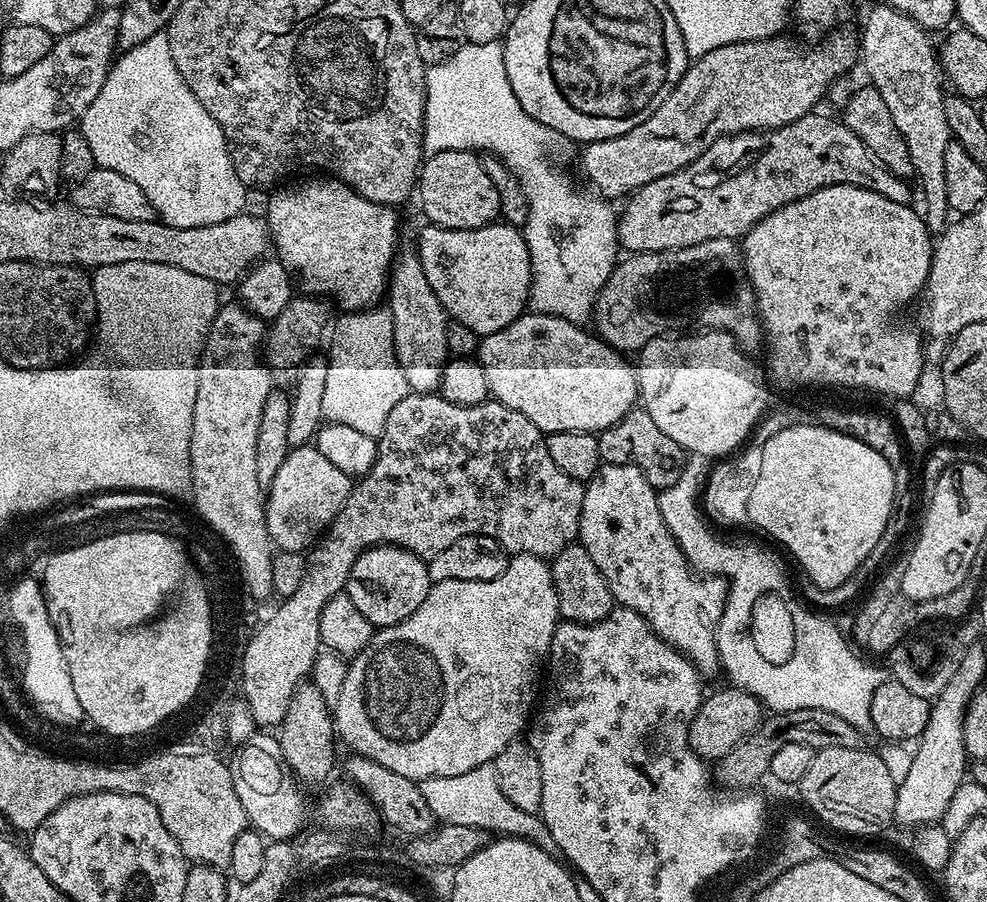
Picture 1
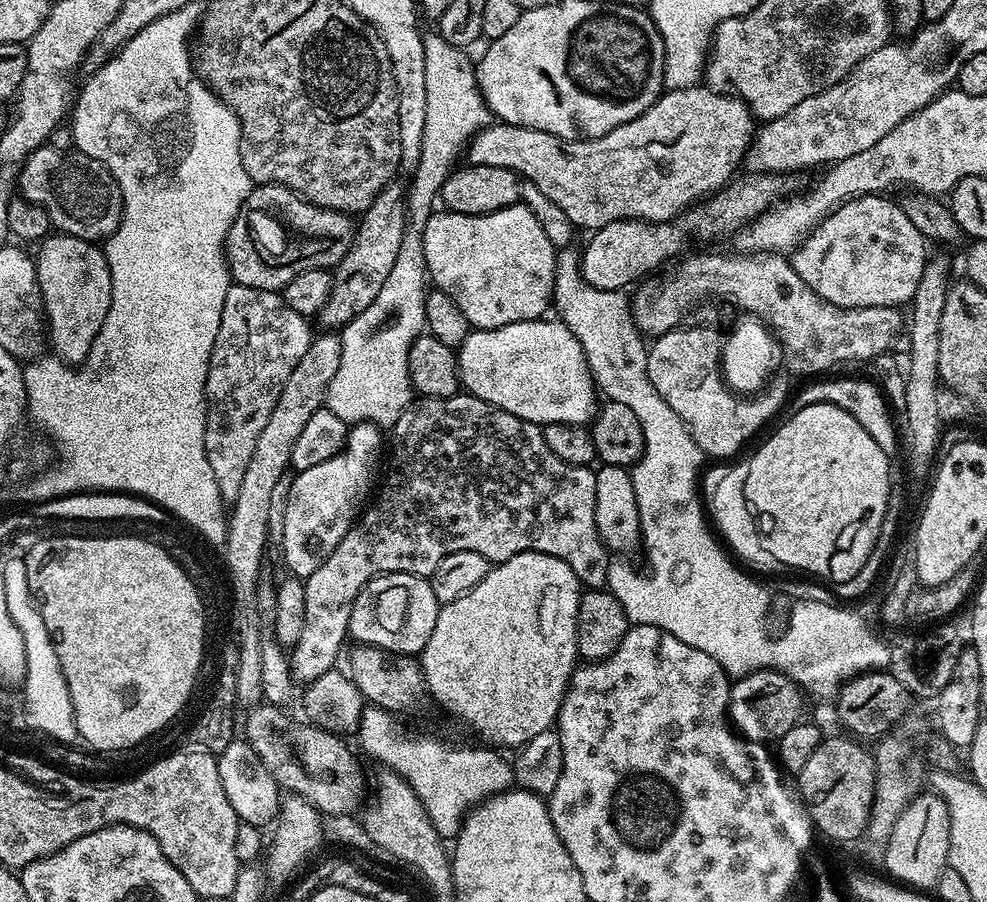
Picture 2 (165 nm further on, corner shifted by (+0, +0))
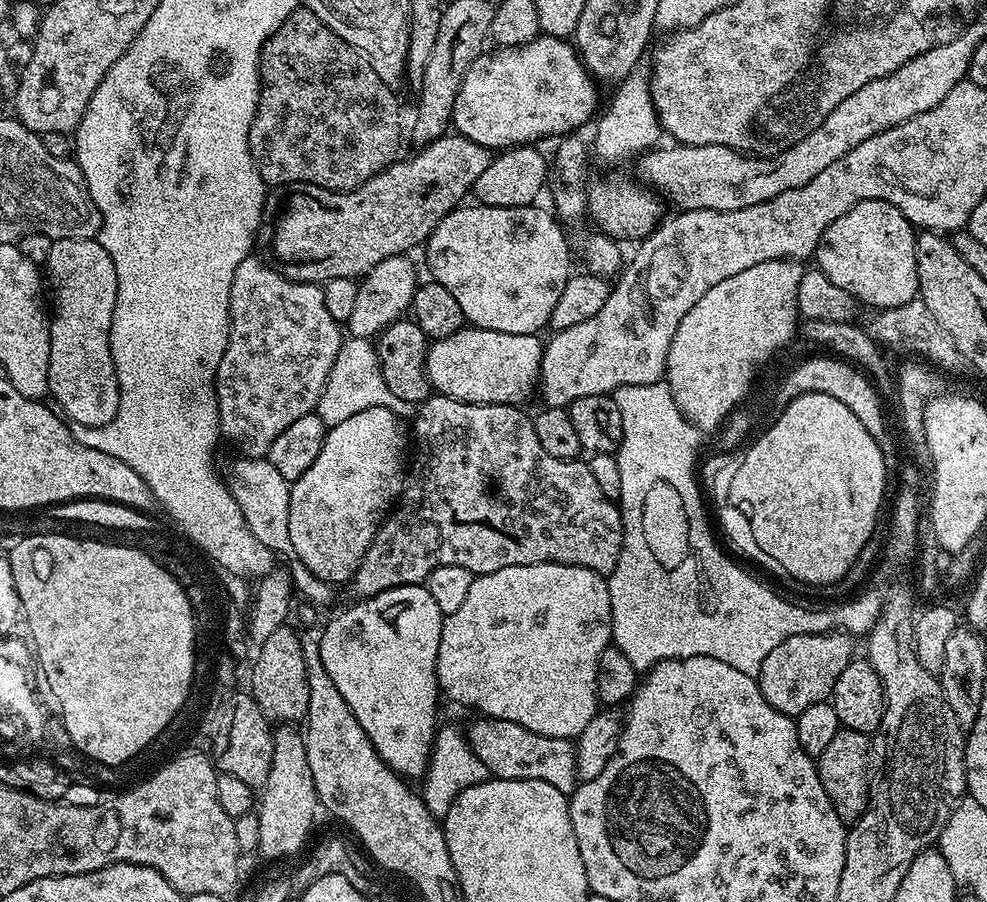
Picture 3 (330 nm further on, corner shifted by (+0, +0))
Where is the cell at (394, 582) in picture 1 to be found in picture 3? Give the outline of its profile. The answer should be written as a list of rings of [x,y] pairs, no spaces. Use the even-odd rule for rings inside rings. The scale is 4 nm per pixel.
[[[407,584],[391,588],[385,592],[380,592],[377,596],[369,596],[361,599],[360,604],[353,608],[348,608],[345,612],[340,612],[324,628],[324,633],[319,633],[318,639],[321,648],[322,665],[326,668],[326,673],[338,688],[338,694],[346,700],[346,704],[353,711],[354,718],[358,720],[362,730],[369,736],[374,750],[391,768],[405,778],[423,777],[425,770],[428,769],[428,759],[432,753],[432,743],[436,737],[438,721],[436,721],[436,696],[438,697],[438,685],[436,682],[436,659],[438,658],[438,642],[442,638],[442,626],[444,625],[444,615],[438,610],[438,602],[430,598],[427,587],[424,584]]]

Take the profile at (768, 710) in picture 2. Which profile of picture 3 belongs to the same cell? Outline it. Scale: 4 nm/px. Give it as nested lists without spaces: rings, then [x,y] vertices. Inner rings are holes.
[[[840,630],[798,634],[794,638],[786,638],[786,642],[778,642],[778,646],[774,646],[770,654],[766,654],[758,673],[762,698],[770,706],[774,706],[774,710],[793,718],[800,716],[802,710],[806,710],[806,706],[828,700],[834,690],[834,682],[838,682],[838,674],[842,674],[842,670],[846,670],[846,666],[854,658],[852,644],[854,644],[853,637]]]

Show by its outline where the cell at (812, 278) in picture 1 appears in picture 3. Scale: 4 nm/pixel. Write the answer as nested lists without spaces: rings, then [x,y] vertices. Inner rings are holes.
[[[863,200],[826,226],[814,253],[814,264],[861,305],[869,304],[872,310],[900,307],[917,299],[920,291],[914,258],[917,235],[914,225],[890,202]]]

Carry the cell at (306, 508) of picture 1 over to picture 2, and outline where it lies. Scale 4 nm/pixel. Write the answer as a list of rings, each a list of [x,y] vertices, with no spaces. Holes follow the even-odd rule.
[[[353,424],[344,449],[334,454],[334,458],[326,458],[326,462],[310,470],[295,473],[286,503],[285,534],[279,545],[293,577],[307,578],[314,574],[334,554],[338,542],[346,538],[373,495],[383,452],[385,455],[386,436],[378,425]]]

